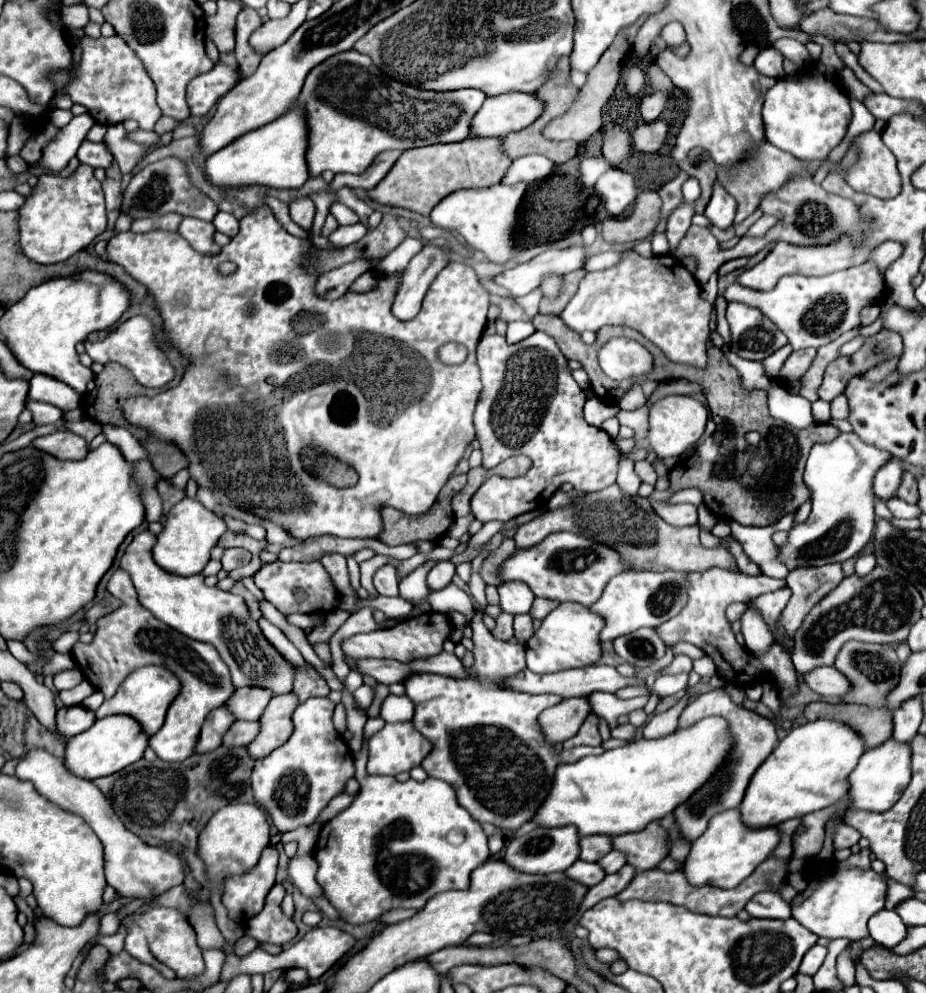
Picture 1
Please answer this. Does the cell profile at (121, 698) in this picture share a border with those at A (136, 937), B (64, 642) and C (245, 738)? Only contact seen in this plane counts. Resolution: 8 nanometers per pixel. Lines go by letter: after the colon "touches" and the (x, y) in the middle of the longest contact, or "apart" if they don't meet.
A: apart
B: apart
C: apart

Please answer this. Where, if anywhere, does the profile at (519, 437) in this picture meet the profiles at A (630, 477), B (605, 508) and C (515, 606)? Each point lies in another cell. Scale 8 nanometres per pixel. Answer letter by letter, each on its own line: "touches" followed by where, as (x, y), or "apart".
A: touches (617, 471)
B: touches (601, 488)
C: apart

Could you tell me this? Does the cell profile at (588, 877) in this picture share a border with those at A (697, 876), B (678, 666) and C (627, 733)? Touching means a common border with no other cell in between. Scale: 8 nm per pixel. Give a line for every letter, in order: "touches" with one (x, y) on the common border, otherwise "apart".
A: apart
B: apart
C: apart

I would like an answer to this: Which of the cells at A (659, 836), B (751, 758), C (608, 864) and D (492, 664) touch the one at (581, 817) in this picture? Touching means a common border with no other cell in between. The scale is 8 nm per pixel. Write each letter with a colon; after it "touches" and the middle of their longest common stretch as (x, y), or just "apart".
A: touches (638, 829)
B: touches (719, 764)
C: apart
D: touches (553, 776)

